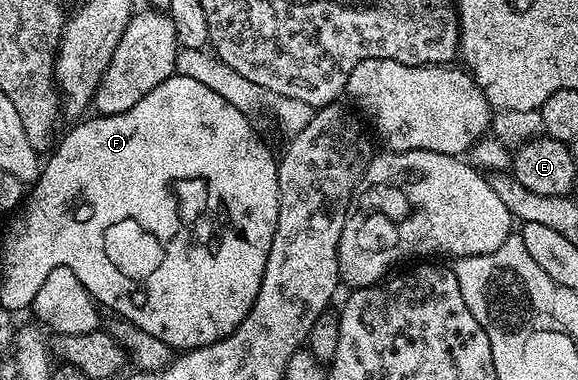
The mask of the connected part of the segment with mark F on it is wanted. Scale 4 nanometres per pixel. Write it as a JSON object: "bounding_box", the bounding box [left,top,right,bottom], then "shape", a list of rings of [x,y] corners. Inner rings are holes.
{"bounding_box":[31,74,278,349],"shape":[[[172,74],[126,112],[118,115],[98,114],[95,118],[78,122],[62,139],[60,136],[48,156],[50,159],[44,160],[37,182],[32,184],[31,190],[36,193],[39,205],[45,209],[41,219],[45,235],[53,235],[53,243],[61,243],[61,259],[69,259],[65,267],[79,277],[94,300],[102,308],[110,307],[124,322],[132,323],[152,337],[157,337],[172,349],[206,347],[227,338],[244,321],[251,305],[257,300],[269,256],[268,247],[277,228],[278,160],[271,152],[265,151],[266,140],[257,134],[257,130],[249,124],[247,117],[243,117],[243,113],[239,113],[239,109],[235,109],[235,105],[226,103],[219,93],[207,89],[207,85],[199,85],[199,81],[186,75]]]}

